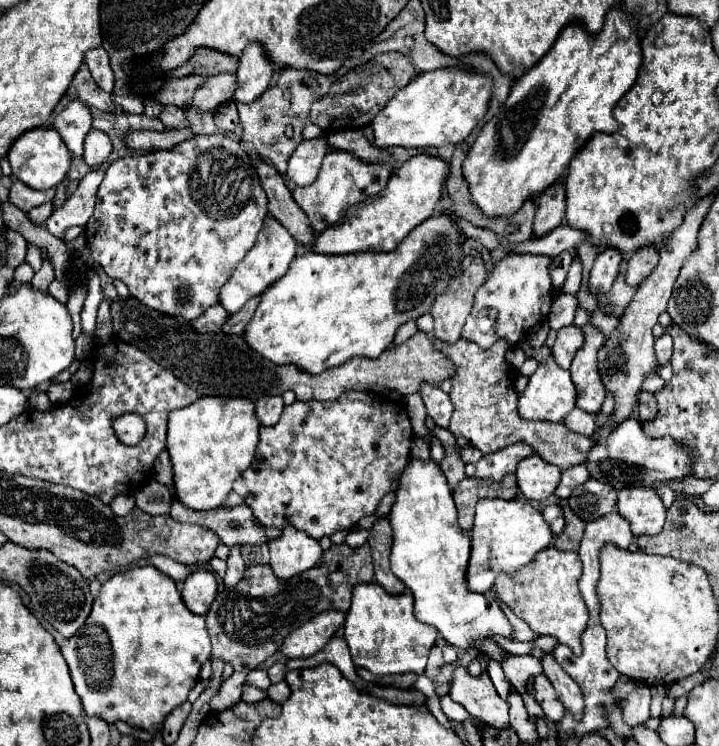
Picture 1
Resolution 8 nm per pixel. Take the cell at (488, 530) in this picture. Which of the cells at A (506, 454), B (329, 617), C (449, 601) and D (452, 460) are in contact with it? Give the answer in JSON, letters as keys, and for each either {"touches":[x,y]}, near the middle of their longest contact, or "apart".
{"A":"apart","B":"apart","C":{"touches":[466,570]},"D":"apart"}

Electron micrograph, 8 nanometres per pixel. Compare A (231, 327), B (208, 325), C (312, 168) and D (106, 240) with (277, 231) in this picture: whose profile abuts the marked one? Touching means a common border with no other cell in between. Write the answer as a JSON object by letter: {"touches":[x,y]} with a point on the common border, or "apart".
{"A":{"touches":[245,304]},"B":{"touches":[224,307]},"C":"apart","D":{"touches":[242,259]}}

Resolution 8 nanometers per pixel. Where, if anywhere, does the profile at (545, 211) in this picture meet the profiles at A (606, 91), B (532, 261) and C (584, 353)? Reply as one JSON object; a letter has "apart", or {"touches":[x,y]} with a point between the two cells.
{"A":{"touches":[547,188]},"B":"apart","C":"apart"}

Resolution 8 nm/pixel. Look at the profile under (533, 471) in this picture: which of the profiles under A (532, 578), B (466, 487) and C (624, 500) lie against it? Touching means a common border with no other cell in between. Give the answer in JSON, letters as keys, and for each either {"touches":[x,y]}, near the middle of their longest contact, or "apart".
{"A":"apart","B":{"touches":[516,481]},"C":"apart"}

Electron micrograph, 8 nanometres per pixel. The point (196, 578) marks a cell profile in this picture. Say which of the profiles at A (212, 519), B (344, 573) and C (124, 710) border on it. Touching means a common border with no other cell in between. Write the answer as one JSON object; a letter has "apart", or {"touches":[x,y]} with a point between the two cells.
{"A":"apart","B":{"touches":[211,603]},"C":{"touches":[187,607]}}

